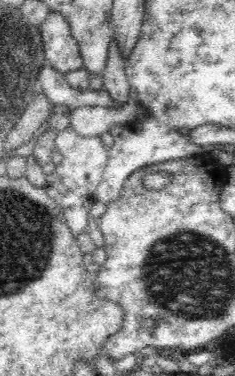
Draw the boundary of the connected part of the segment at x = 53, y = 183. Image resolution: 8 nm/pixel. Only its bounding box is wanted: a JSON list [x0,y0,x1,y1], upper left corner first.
[44,126,108,236]

